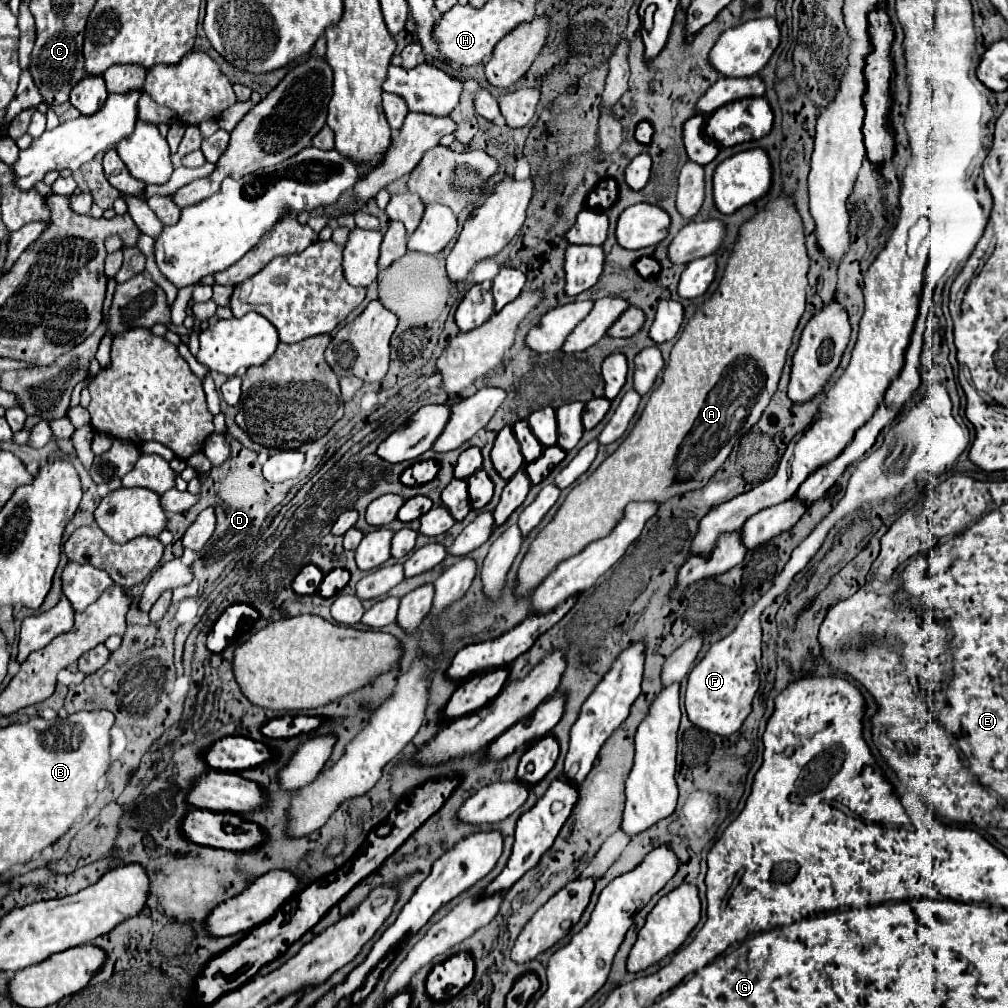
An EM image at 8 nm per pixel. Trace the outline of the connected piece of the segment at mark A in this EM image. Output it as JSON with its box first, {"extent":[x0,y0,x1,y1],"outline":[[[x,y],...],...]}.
{"extent":[513,195,809,599],"outline":[[[781,195],[739,229],[739,239],[733,247],[733,255],[717,291],[685,325],[671,351],[669,365],[663,369],[663,381],[651,393],[649,403],[645,405],[631,433],[613,455],[609,455],[585,481],[571,489],[563,505],[557,509],[553,521],[545,525],[531,541],[527,555],[519,565],[517,583],[513,589],[519,599],[543,583],[543,579],[563,559],[579,555],[579,551],[583,551],[589,543],[609,535],[611,529],[623,519],[625,507],[629,503],[653,501],[663,505],[675,495],[705,487],[715,471],[727,461],[739,439],[745,437],[761,419],[765,407],[777,391],[787,351],[805,311],[807,269],[809,257],[805,251],[801,217],[795,211],[793,201],[787,195]]]}

